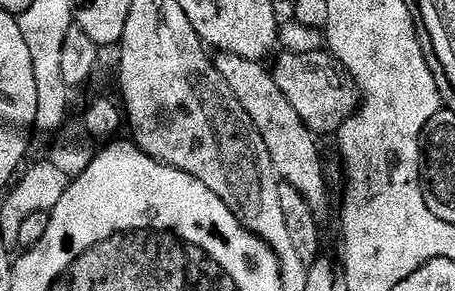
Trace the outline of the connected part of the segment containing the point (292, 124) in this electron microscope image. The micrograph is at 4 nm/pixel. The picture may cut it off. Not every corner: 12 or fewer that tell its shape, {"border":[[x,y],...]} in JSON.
{"border":[[217,52],[272,170],[313,213],[328,209],[317,138],[267,64]]}

